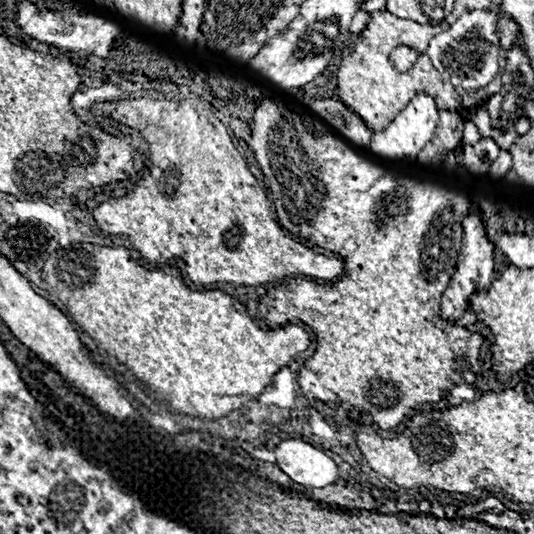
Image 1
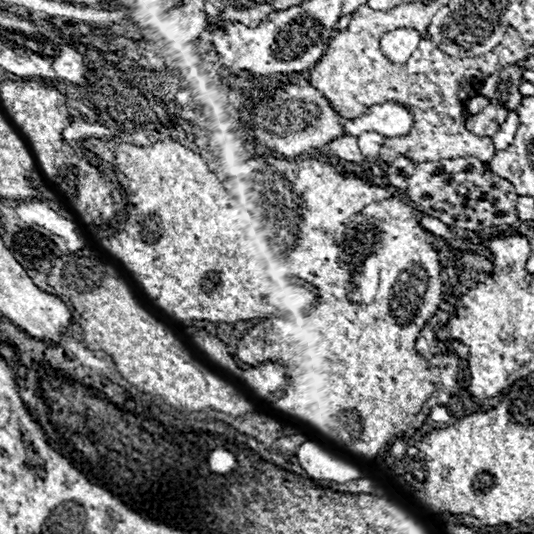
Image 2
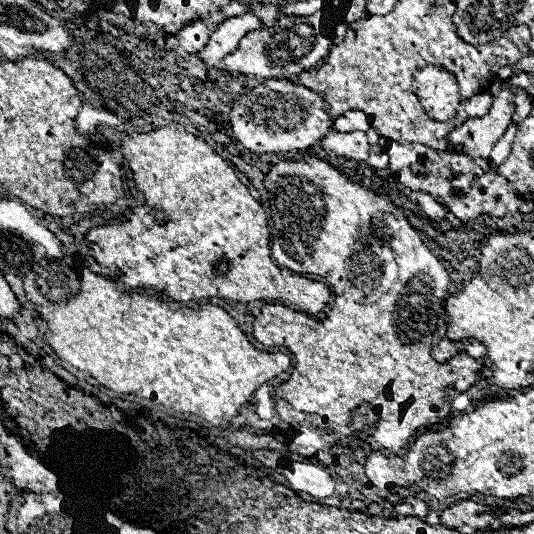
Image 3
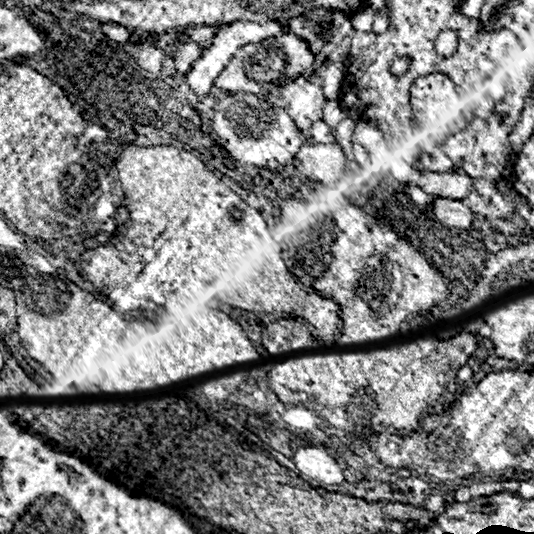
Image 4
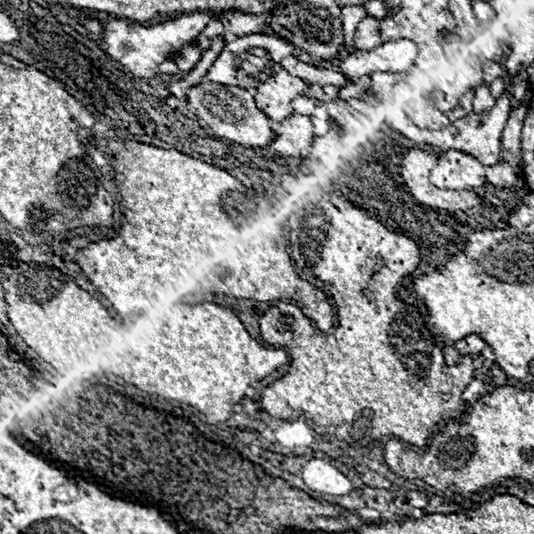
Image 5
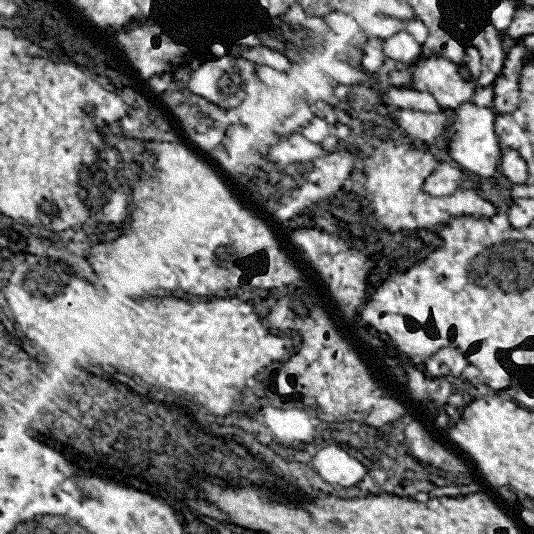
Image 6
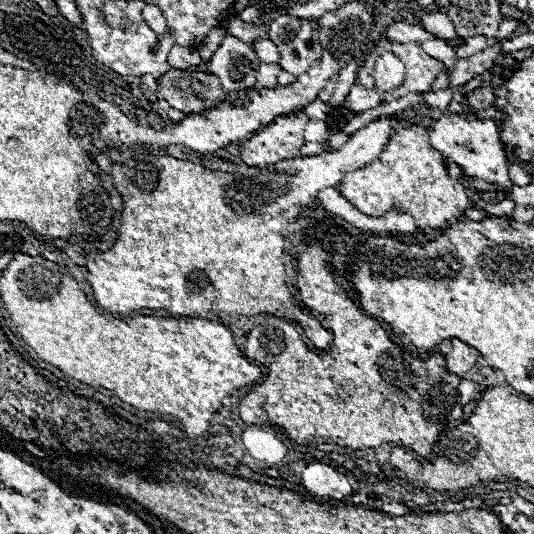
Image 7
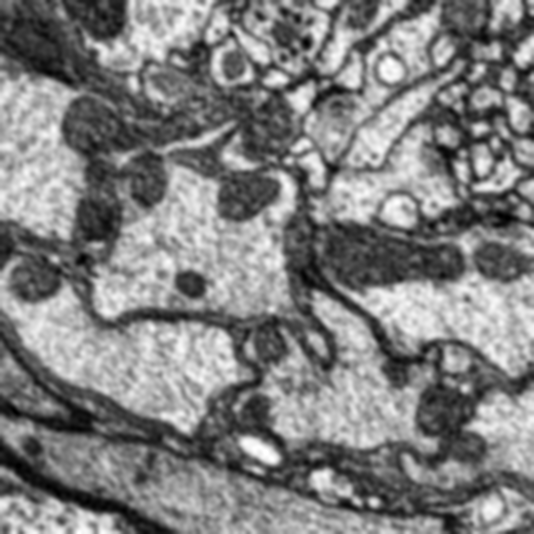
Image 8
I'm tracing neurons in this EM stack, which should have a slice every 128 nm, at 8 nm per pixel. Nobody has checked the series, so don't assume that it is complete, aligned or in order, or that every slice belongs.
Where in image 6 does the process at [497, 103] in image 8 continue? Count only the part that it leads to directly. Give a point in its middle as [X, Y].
[484, 96]

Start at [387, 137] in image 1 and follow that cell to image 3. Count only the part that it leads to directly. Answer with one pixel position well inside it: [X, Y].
[357, 121]

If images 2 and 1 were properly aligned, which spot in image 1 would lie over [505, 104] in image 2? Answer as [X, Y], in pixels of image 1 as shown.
[499, 143]

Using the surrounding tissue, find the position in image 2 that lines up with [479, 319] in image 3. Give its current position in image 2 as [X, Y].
[465, 323]

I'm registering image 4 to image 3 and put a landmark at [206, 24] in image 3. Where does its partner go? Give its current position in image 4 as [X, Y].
[200, 34]

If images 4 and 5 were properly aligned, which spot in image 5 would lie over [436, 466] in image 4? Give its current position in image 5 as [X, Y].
[439, 478]

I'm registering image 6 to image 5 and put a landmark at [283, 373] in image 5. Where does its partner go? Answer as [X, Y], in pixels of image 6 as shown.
[298, 356]

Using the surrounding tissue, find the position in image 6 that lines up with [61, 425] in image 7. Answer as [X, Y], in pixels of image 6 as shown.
[75, 410]

